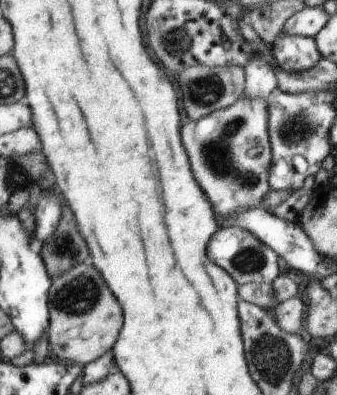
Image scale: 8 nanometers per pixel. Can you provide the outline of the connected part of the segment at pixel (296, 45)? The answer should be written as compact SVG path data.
M278 35L272 51L276 65L286 73L304 73L321 57L314 39L300 35Z

